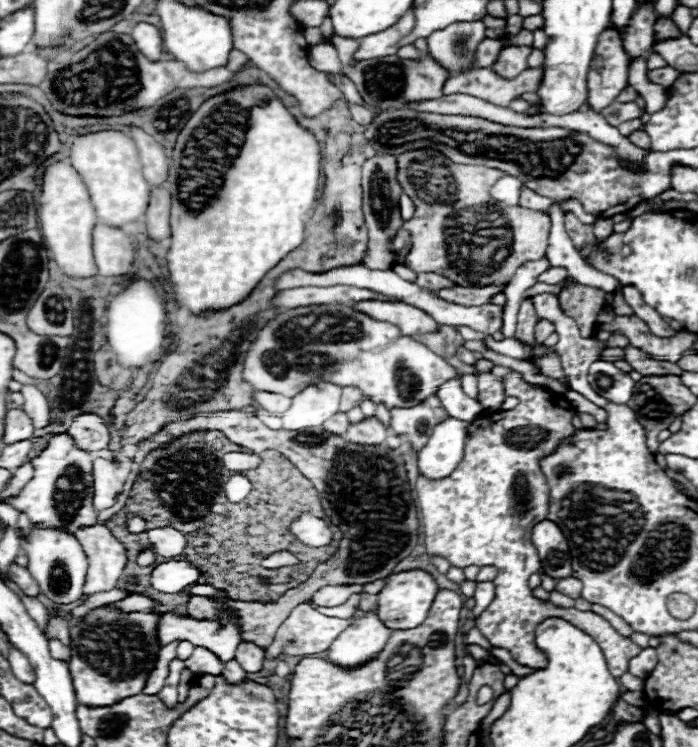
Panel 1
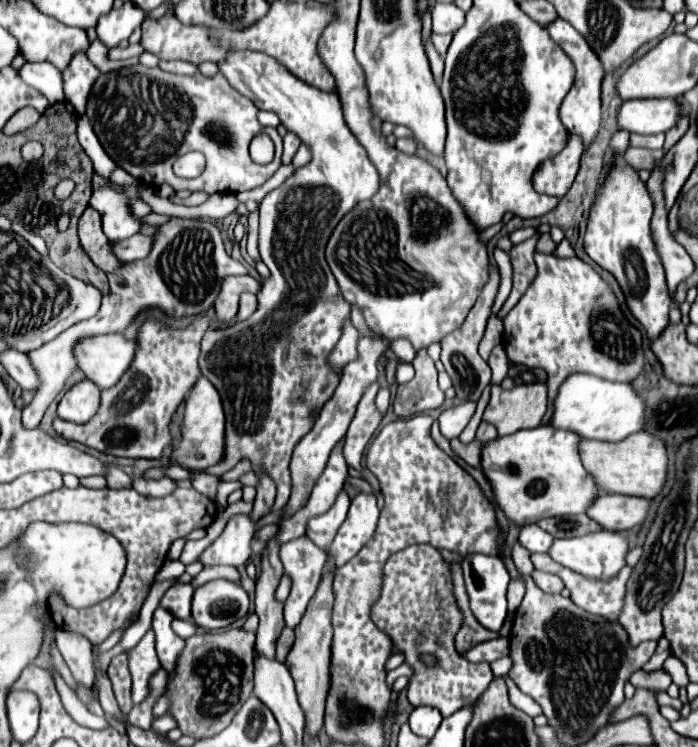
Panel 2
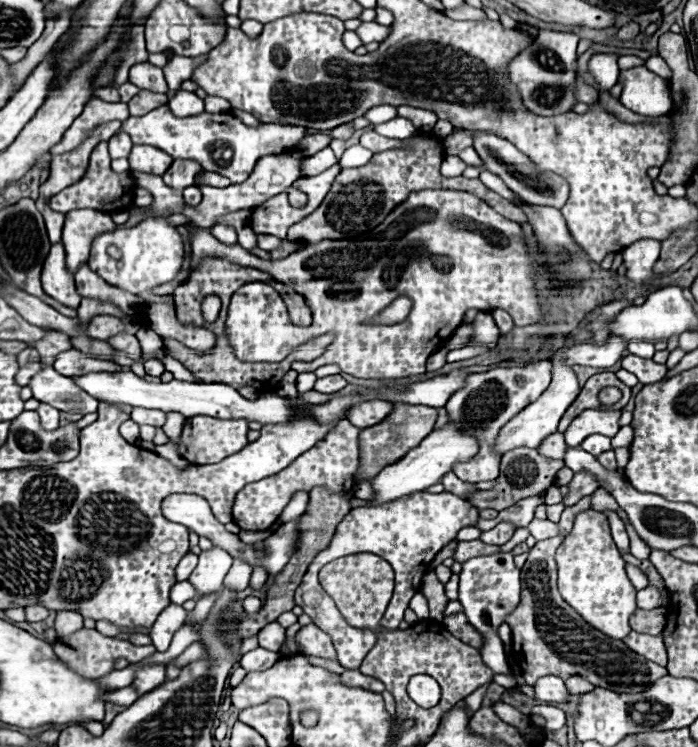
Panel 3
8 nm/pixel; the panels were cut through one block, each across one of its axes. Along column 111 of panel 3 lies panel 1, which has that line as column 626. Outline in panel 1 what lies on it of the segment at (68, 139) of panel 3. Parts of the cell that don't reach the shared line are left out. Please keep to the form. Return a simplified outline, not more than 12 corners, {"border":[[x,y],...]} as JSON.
{"border":[[614,102],[602,110],[610,126],[640,118],[636,102]]}

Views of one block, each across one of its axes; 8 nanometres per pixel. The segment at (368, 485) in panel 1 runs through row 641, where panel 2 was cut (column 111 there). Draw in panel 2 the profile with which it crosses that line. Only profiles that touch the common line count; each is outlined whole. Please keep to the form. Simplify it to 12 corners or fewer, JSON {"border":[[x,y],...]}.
{"border":[[92,206],[80,216],[82,248],[100,270],[122,262],[102,232],[102,216]]}

